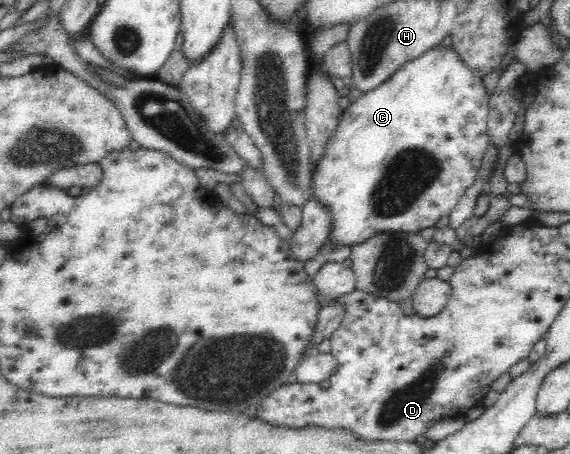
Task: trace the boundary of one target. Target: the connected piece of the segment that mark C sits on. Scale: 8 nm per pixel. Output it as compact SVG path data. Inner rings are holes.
M442 44L435 45L433 49L425 51L415 59L404 63L399 70L380 87L367 91L362 94L357 101L351 102L351 105L342 113L333 137L329 139L327 147L325 147L325 157L319 160L316 170L312 173L312 182L314 183L314 197L311 198L302 209L303 223L296 232L292 233L289 240L291 253L299 261L307 261L307 259L317 258L319 256L319 247L326 242L333 245L353 245L353 243L363 243L365 239L369 239L375 233L381 231L399 231L405 233L419 233L422 229L435 227L439 219L448 216L451 210L457 205L457 202L466 189L469 189L475 179L477 172L483 163L488 141L488 98L490 95L482 83L482 78L465 65L465 62L457 55L454 47L445 47Z

